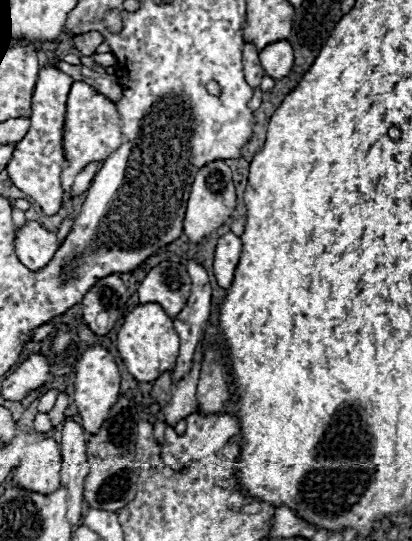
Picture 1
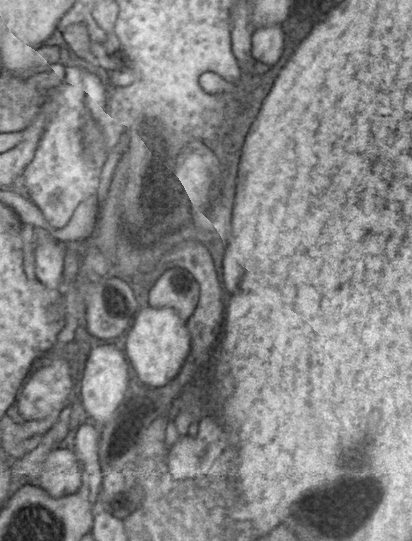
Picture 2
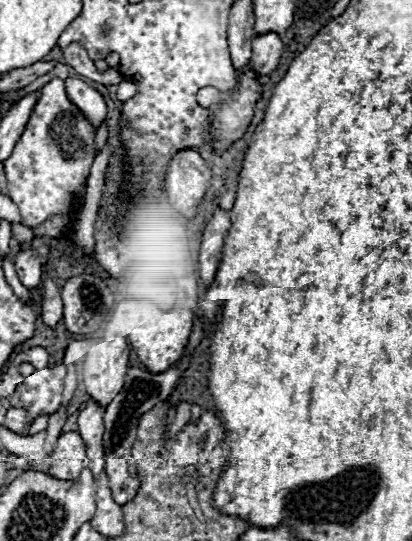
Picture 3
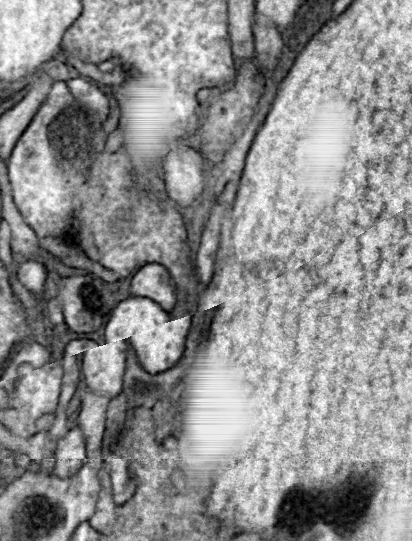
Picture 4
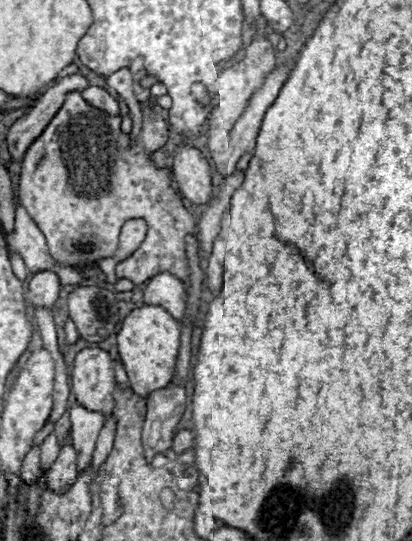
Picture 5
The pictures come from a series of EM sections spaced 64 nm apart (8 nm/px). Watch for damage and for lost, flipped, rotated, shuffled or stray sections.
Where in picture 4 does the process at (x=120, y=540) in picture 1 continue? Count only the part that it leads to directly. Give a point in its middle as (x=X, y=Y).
(x=105, y=517)

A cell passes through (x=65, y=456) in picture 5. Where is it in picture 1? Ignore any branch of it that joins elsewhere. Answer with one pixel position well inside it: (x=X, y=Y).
(x=40, y=472)

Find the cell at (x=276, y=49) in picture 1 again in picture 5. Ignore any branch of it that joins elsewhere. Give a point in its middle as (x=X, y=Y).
(x=280, y=15)

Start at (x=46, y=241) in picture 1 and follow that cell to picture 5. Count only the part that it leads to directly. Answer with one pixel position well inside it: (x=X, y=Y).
(x=44, y=289)

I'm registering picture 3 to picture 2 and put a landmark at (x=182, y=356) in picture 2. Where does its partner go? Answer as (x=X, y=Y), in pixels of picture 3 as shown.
(x=184, y=342)

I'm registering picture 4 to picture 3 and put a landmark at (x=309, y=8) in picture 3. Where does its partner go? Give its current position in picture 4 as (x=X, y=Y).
(x=310, y=8)

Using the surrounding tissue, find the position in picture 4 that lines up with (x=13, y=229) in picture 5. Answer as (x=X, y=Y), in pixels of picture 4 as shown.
(x=1, y=219)

